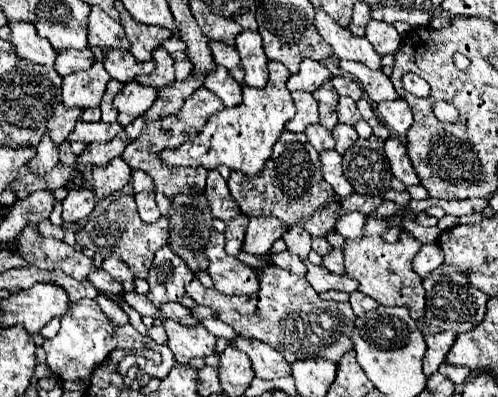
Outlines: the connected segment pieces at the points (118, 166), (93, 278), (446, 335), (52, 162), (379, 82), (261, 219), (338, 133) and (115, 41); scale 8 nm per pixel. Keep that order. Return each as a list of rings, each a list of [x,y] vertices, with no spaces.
[[[114,158],[106,168],[92,168],[94,194],[96,198],[106,198],[108,194],[122,190],[130,182],[130,166],[122,158]]]
[[[98,268],[98,270],[94,270],[94,272],[90,274],[90,282],[92,282],[98,290],[104,290],[104,292],[110,292],[110,294],[122,294],[122,292],[124,292],[122,284],[118,284],[116,280],[112,280],[110,274],[104,272],[102,268]]]
[[[450,330],[426,336],[426,344],[428,344],[428,350],[424,354],[424,374],[426,376],[432,376],[434,372],[438,372],[440,364],[446,360],[448,350],[452,348],[454,340],[456,340],[456,334]]]
[[[42,136],[38,148],[36,148],[36,156],[28,162],[28,166],[36,172],[36,174],[46,174],[50,172],[56,164],[58,164],[58,146],[50,140],[50,136]]]
[[[340,60],[340,68],[344,72],[350,72],[364,88],[364,92],[368,94],[368,98],[376,104],[382,100],[398,100],[398,92],[394,90],[392,82],[388,76],[384,76],[384,72],[374,72],[370,68],[366,68],[360,62],[348,62],[348,60]]]
[[[258,216],[250,218],[250,224],[246,228],[246,238],[242,244],[242,252],[254,254],[254,256],[264,256],[270,252],[272,244],[282,238],[282,234],[288,230],[282,220],[274,216]]]
[[[338,124],[338,126],[332,130],[332,136],[334,136],[334,140],[336,140],[334,150],[338,150],[340,154],[344,154],[344,152],[358,140],[358,134],[356,134],[354,126],[348,126],[348,124]]]
[[[98,6],[90,8],[88,16],[88,44],[96,48],[122,48],[128,50],[130,42],[118,20],[112,20]]]

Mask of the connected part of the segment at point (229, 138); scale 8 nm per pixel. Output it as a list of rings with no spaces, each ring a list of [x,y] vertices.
[[[276,60],[268,62],[268,71],[269,80],[264,88],[242,86],[242,102],[238,106],[224,108],[222,112],[212,114],[200,136],[196,136],[192,142],[184,142],[176,150],[164,150],[162,160],[170,166],[198,168],[202,164],[208,170],[224,164],[230,170],[242,170],[246,176],[256,176],[258,172],[262,172],[266,160],[270,158],[272,146],[284,132],[284,124],[296,114],[290,92],[286,88],[290,72]]]

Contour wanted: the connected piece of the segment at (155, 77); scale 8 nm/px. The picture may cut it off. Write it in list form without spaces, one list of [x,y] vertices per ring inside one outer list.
[[[156,48],[152,52],[152,60],[156,62],[156,68],[152,74],[146,76],[138,76],[136,80],[144,86],[152,86],[152,88],[164,88],[168,84],[174,82],[174,60],[172,56],[164,50],[164,48]]]

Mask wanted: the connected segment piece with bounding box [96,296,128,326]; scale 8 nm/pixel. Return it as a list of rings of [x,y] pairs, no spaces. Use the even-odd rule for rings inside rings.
[[[98,296],[96,302],[98,302],[98,306],[102,308],[102,312],[112,320],[112,324],[116,324],[116,326],[124,326],[124,324],[128,324],[128,316],[126,316],[126,312],[124,312],[116,302],[112,302],[112,300],[106,298],[106,296]]]

